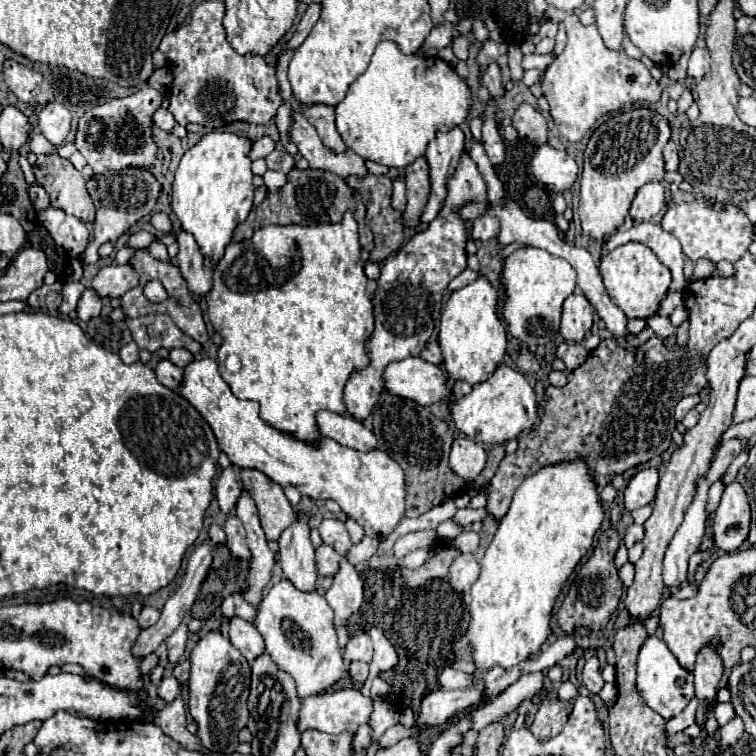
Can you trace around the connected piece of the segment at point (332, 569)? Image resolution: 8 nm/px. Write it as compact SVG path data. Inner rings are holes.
M327 544L319 546L317 548L317 570L319 570L319 576L335 576L337 570L339 570L339 560L341 556Z

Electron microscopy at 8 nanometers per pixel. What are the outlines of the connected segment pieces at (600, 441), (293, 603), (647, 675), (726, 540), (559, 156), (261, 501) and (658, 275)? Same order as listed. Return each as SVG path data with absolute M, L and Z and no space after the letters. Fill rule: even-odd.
M653 336L645 344L641 344L641 350L645 352L643 364L635 360L635 350L637 348L623 348L615 338L601 340L601 344L589 352L589 358L569 374L569 382L563 388L549 386L545 390L543 416L537 430L519 438L517 452L507 454L501 460L495 476L491 478L489 486L483 490L483 494L487 496L485 510L489 516L501 520L507 514L511 498L515 490L521 486L521 482L545 466L583 460L587 464L591 480L599 488L603 488L605 486L603 482L609 482L615 474L623 474L629 468L635 468L655 456L661 456L669 448L671 434L675 430L675 418L673 418L675 404L683 396L699 394L703 388L707 388L707 378L705 378L707 366L703 364L703 358L691 354L689 348L669 350L659 336Z
M283 578L267 590L253 620L255 628L265 640L267 654L271 654L281 670L293 676L301 698L325 692L347 672L339 654L337 634L331 618L333 610L321 592L301 592L291 580Z
M649 636L647 642L641 646L637 658L637 690L647 702L647 706L653 708L657 714L661 714L665 720L677 716L695 694L691 672L679 666L677 658L671 654L667 644L657 636Z
M739 482L725 486L713 522L717 548L733 552L745 542L749 534L749 500Z
M541 144L531 158L533 176L553 192L565 192L577 180L577 162L563 150Z
M241 470L243 490L251 494L257 504L259 518L267 540L277 540L279 534L295 520L295 510L283 494L283 488L259 470Z
M629 242L619 246L607 254L603 254L599 264L607 294L615 306L619 306L627 318L649 318L657 312L661 300L667 296L667 288L671 284L671 272L659 262L651 248Z

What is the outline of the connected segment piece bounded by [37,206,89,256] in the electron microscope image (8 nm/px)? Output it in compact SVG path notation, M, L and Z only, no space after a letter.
M51 206L37 212L37 216L39 216L39 222L49 230L53 240L59 246L63 246L71 256L79 256L87 248L89 230L79 218L69 216L63 210L51 208Z

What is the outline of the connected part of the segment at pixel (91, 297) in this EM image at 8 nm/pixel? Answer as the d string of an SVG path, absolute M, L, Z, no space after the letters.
M87 288L87 290L83 292L83 296L79 298L77 316L79 316L79 320L89 322L91 318L99 316L99 312L101 312L101 298L99 298L91 288Z

